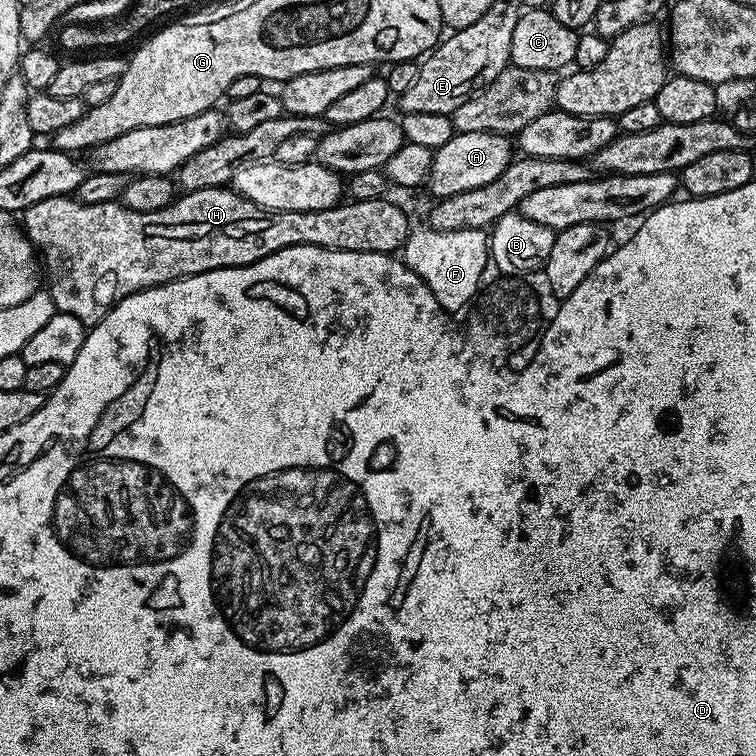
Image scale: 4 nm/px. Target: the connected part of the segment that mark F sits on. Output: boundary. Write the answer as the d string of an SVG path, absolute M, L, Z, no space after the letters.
M422 224L409 231L402 249L404 264L426 282L435 300L449 313L464 306L466 308L476 298L482 286L482 274L486 266L489 267L490 257L489 233L480 228L438 231L437 228Z

